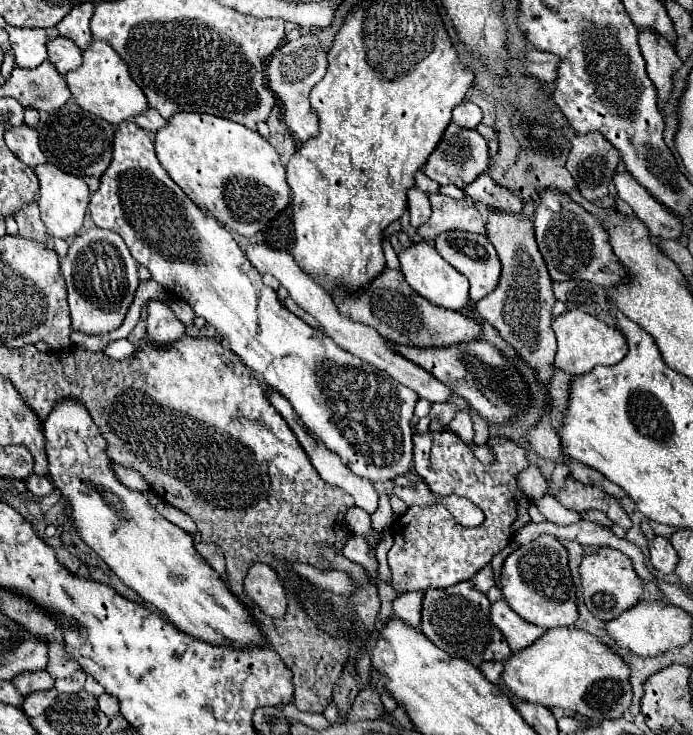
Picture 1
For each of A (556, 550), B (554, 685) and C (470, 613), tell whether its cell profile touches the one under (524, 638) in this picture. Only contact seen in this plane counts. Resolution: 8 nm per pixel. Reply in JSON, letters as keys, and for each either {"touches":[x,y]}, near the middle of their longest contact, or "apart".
{"A":{"touches":[520,616]},"B":{"touches":[530,644]},"C":{"touches":[499,629]}}

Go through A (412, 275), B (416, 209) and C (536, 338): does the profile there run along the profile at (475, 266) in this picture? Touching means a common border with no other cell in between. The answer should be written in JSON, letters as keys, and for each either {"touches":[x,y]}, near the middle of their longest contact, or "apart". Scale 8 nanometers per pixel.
{"A":{"touches":[456,269]},"B":"apart","C":{"touches":[501,267]}}

